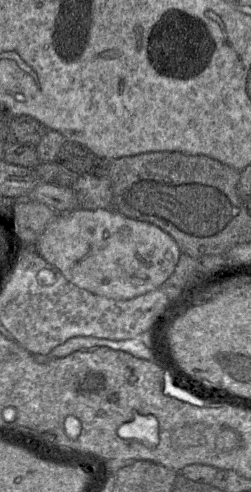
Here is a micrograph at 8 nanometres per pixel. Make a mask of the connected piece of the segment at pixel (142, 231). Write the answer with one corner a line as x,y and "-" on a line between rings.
77,208
68,213
58,213
38,239
36,251
77,287
117,300
132,299
159,289
174,272
181,255
178,244
168,233
152,223
126,217
113,208

